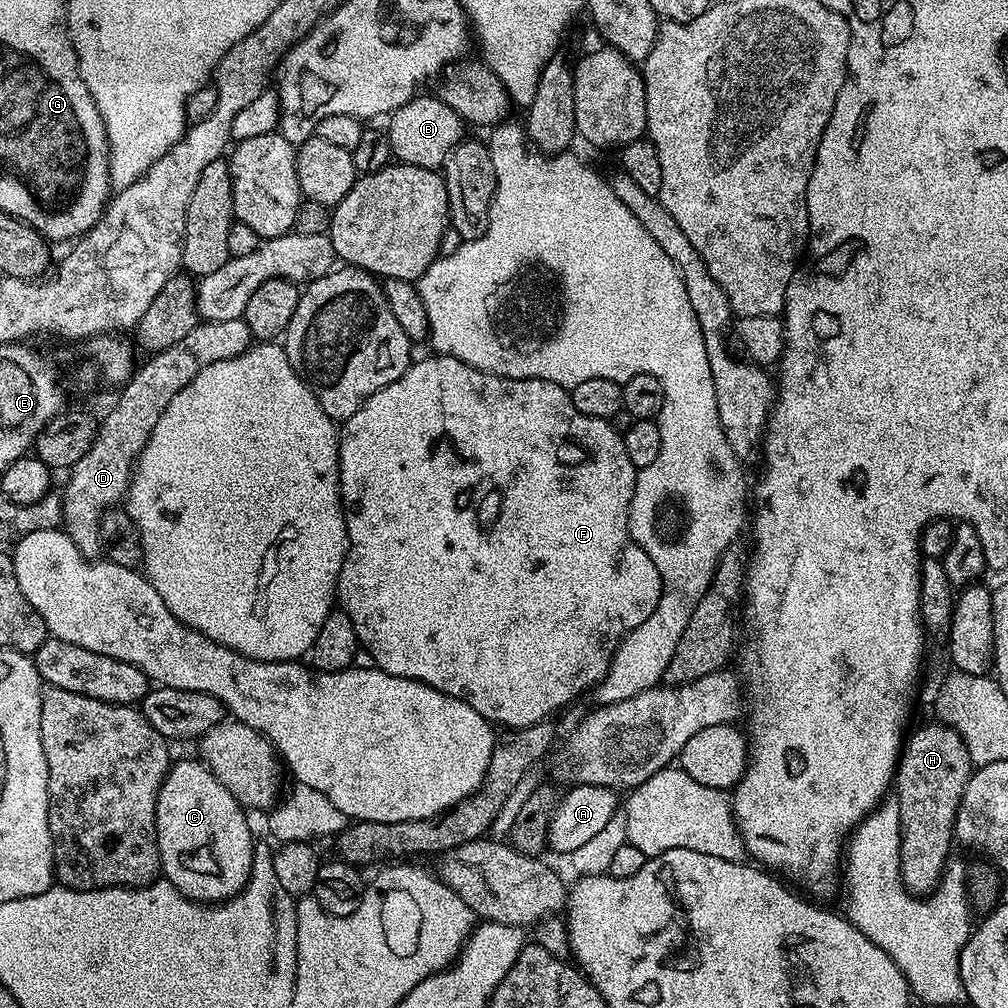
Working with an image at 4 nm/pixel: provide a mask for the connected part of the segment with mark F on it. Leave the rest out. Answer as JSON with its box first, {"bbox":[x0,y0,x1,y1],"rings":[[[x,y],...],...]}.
{"bbox":[336,354,664,730],"rings":[[[428,354],[425,360],[419,360],[409,364],[406,371],[397,380],[390,382],[390,386],[386,386],[370,398],[366,398],[363,406],[352,417],[343,421],[342,427],[339,429],[340,503],[344,506],[344,521],[348,527],[348,549],[344,555],[342,570],[338,574],[336,600],[339,607],[350,618],[350,622],[354,622],[354,634],[359,647],[370,650],[370,654],[374,654],[376,667],[381,668],[386,674],[417,680],[442,694],[458,698],[462,702],[466,702],[466,706],[478,710],[478,714],[482,714],[482,718],[486,718],[493,725],[505,724],[508,730],[530,728],[534,724],[547,721],[551,712],[566,707],[575,696],[582,695],[587,688],[588,691],[595,689],[596,685],[607,674],[608,661],[616,652],[616,648],[623,640],[624,635],[633,632],[638,626],[642,626],[642,622],[646,622],[646,618],[650,618],[650,614],[654,614],[654,610],[662,598],[664,580],[658,574],[658,566],[654,566],[650,554],[646,554],[646,550],[642,550],[642,546],[634,543],[628,533],[630,498],[634,498],[634,482],[638,470],[630,462],[629,456],[626,455],[623,435],[614,431],[609,421],[590,418],[576,409],[569,389],[545,380],[515,380],[505,376],[495,376],[489,372],[478,370],[453,356]]]}

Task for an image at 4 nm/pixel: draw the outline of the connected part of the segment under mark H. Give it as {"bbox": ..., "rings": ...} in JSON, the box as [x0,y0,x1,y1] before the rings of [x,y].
{"bbox":[894,723,974,894],"rings":[[[931,723],[907,737],[894,777],[894,803],[900,807],[900,876],[913,894],[933,892],[948,867],[956,811],[974,771],[966,742],[956,729]]]}

